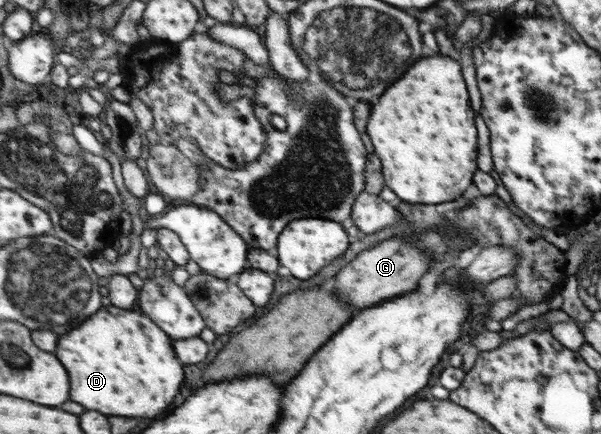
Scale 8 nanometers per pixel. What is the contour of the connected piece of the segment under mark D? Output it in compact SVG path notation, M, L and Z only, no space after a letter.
M112 303L94 313L94 317L88 317L78 329L64 335L56 353L62 357L66 369L70 369L70 379L74 385L72 401L106 415L158 417L174 403L184 383L184 367L172 349L170 337L150 317L116 307Z

